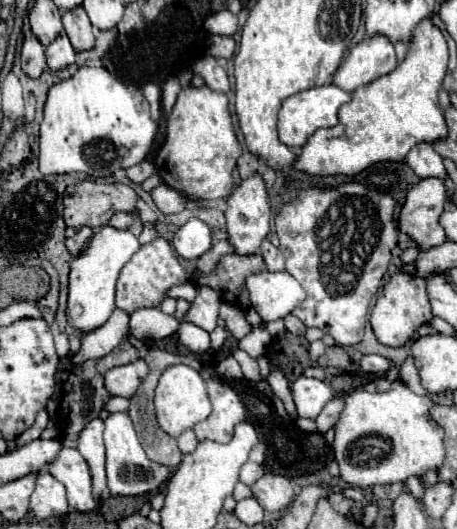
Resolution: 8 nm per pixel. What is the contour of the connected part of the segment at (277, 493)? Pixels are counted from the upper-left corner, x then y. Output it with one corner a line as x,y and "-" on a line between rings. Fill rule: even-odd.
266,473
250,489
264,511
282,511
292,503
292,485
284,475

